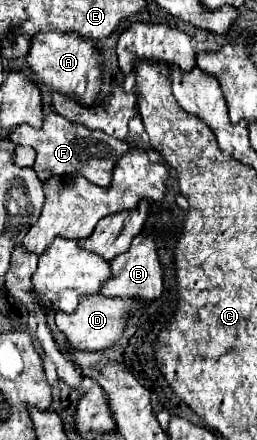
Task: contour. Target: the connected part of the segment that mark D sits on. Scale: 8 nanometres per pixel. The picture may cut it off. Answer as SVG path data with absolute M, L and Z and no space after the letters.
M84 295L84 299L80 299L80 305L74 313L68 315L56 311L56 327L68 339L68 345L76 347L76 351L102 351L106 347L112 347L116 339L122 335L128 315L130 315L130 303L126 299Z

